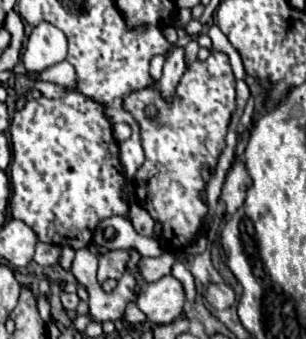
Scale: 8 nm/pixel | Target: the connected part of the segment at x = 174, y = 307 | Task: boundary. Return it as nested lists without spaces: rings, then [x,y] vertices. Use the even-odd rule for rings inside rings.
[[[172,275],[150,283],[138,297],[138,307],[152,323],[172,323],[184,309],[184,287]]]

